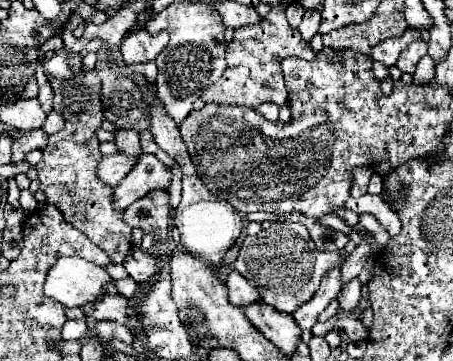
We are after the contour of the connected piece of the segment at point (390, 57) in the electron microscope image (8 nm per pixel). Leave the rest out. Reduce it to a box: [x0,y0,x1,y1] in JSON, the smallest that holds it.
[370,31,420,67]

